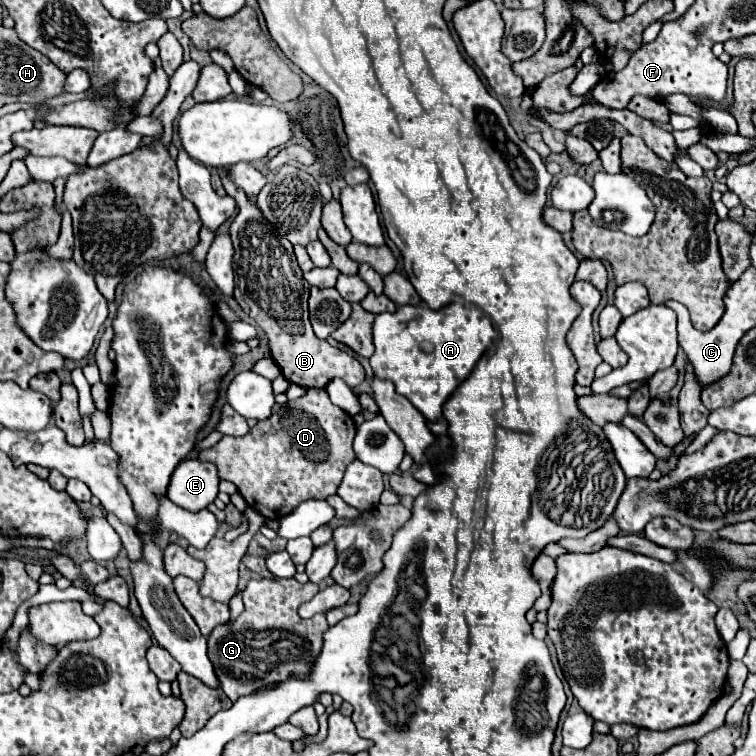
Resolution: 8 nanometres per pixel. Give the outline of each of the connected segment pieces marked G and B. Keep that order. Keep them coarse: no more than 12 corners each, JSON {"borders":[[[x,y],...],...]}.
{"borders":[[[252,579],[208,637],[236,697],[308,673],[330,627],[298,607],[320,591]],[[220,169],[238,203],[234,299],[300,387],[364,381],[314,335],[292,243]]]}

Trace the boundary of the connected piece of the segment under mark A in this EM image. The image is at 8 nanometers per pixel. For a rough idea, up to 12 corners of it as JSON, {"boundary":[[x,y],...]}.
{"boundary":[[460,303],[372,323],[370,365],[428,421],[494,341]]}

